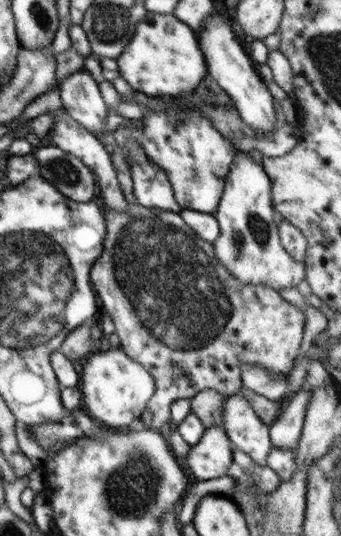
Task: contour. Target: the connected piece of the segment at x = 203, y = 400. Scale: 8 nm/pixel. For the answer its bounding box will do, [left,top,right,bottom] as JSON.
[191,389,228,428]

